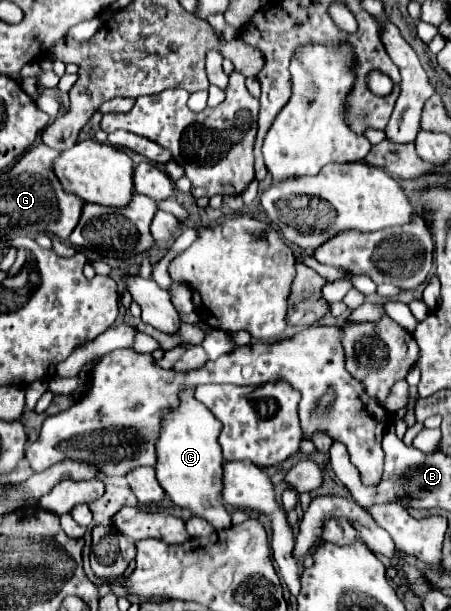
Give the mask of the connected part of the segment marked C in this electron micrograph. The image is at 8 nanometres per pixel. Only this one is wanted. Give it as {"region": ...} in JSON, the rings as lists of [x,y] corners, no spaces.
{"region":[[[185,390],[181,396],[181,404],[175,412],[171,412],[161,428],[161,436],[157,440],[157,480],[165,494],[179,506],[189,510],[193,516],[205,518],[217,530],[231,526],[231,514],[221,498],[223,490],[223,454],[219,448],[219,420],[195,400],[193,390]]]}

